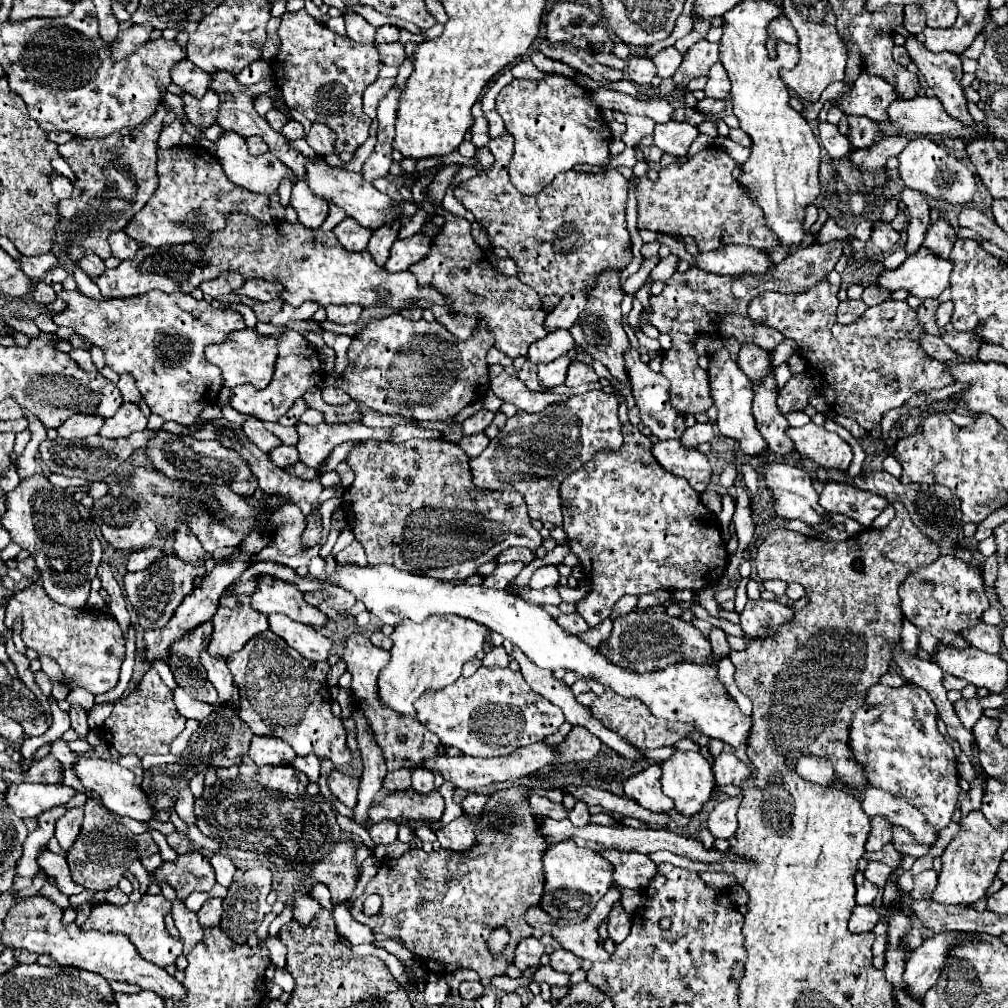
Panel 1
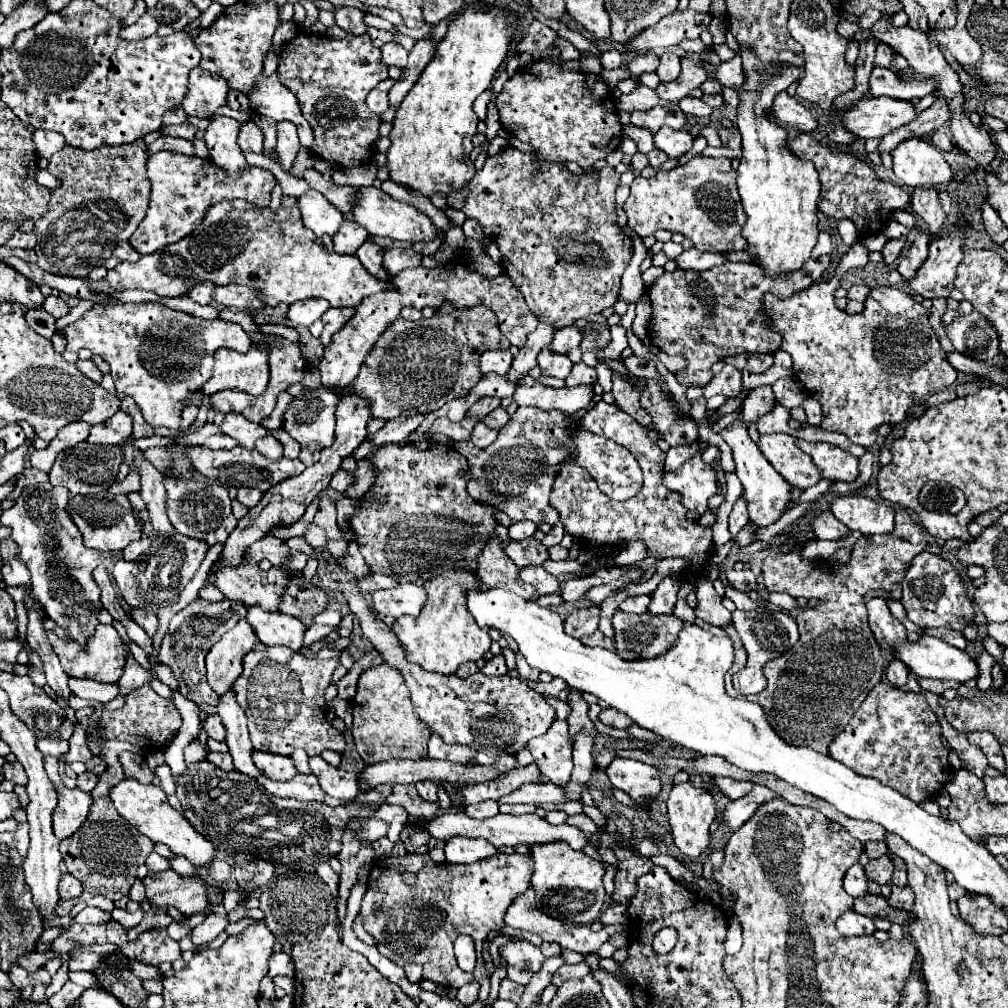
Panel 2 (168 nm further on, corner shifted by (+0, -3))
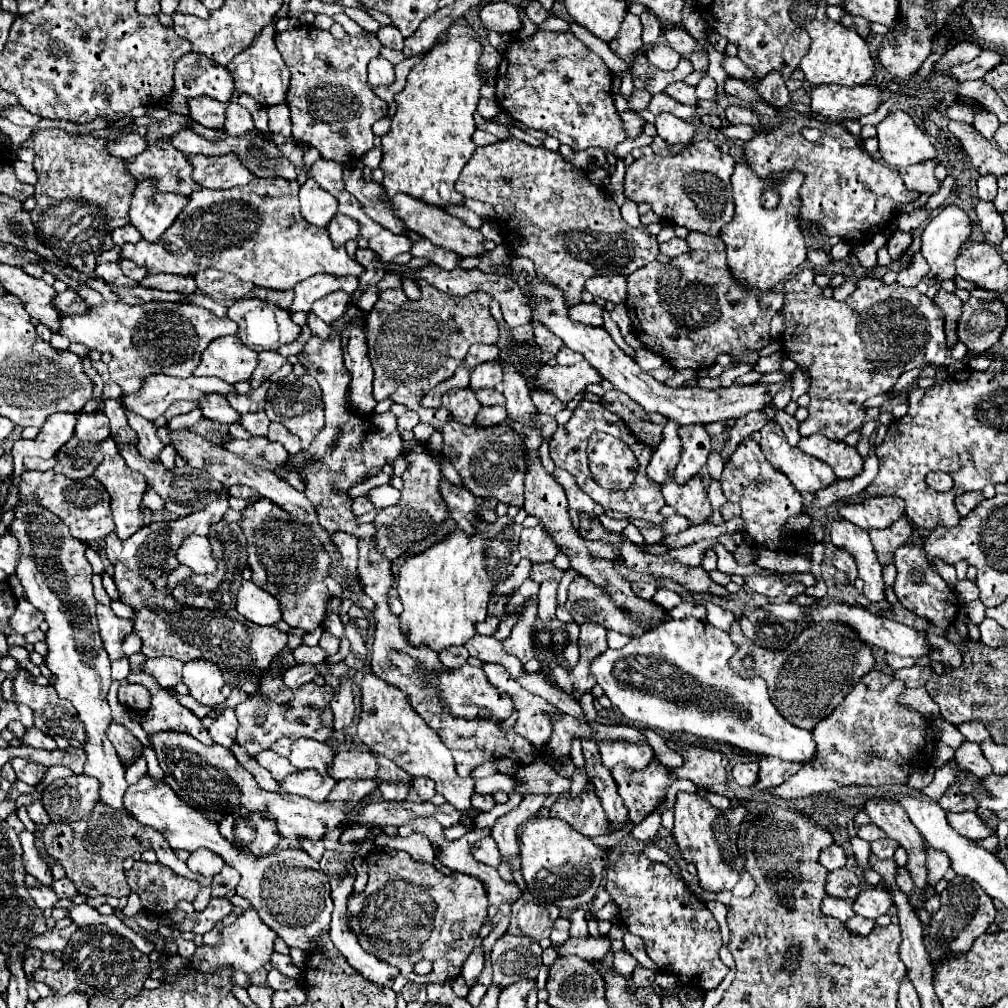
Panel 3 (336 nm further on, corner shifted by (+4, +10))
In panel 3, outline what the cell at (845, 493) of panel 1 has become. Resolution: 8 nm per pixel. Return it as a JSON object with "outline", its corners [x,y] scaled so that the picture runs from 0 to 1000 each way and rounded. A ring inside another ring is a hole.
{"outline":[[[870,492],[870,494],[858,494],[856,498],[848,498],[848,500],[832,498],[830,508],[838,516],[850,520],[856,526],[880,524],[898,510],[898,500],[894,494],[888,492],[880,492],[880,494]]]}

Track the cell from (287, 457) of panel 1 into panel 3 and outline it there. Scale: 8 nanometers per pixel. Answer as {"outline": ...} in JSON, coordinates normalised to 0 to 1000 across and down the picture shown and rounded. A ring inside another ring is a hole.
{"outline":[[[253,409],[253,411],[241,411],[239,415],[239,423],[249,429],[251,433],[265,433],[265,411],[263,409]]]}

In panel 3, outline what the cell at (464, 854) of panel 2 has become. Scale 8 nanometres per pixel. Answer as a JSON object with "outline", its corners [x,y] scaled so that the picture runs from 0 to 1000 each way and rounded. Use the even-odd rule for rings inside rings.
{"outline":[[[481,829],[475,835],[471,835],[471,853],[479,855],[479,857],[485,857],[489,861],[495,859],[497,847],[495,847],[495,841],[493,841],[493,837],[487,829]]]}

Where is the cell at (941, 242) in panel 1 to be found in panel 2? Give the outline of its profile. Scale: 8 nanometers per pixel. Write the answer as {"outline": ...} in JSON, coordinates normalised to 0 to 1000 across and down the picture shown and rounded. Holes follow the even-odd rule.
{"outline":[[[924,184],[908,186],[906,193],[904,193],[904,203],[906,203],[908,213],[912,213],[924,225],[926,237],[928,237],[930,229],[934,227],[934,223],[938,219],[938,209],[934,207],[930,188]]]}

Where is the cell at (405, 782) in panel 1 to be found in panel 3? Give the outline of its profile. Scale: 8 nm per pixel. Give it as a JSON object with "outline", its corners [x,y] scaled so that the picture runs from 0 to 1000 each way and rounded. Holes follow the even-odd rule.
{"outline":[[[338,774],[328,784],[324,794],[340,794],[340,796],[356,796],[364,788],[368,788],[376,778],[372,774]]]}

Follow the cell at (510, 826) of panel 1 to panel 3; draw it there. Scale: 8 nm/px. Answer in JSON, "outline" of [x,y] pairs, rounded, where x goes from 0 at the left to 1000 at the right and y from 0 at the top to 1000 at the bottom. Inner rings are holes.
{"outline":[[[370,843],[364,849],[364,859],[366,859],[364,881],[358,887],[346,889],[344,895],[346,917],[356,931],[356,937],[376,952],[394,958],[406,974],[428,976],[428,974],[443,974],[455,968],[463,948],[471,938],[475,921],[483,915],[485,893],[481,877],[457,865],[441,869],[430,857],[410,855],[410,851],[400,843],[396,843],[392,849],[386,849],[384,845],[378,843]],[[418,952],[426,952],[430,956],[430,962],[424,968],[414,968],[410,962],[412,956]]]}

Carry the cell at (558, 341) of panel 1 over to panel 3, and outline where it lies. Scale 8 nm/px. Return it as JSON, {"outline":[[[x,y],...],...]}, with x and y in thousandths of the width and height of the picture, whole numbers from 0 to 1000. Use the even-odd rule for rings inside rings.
{"outline":[[[572,302],[566,304],[566,317],[570,317],[570,321],[586,321],[586,323],[598,323],[598,315],[596,315],[598,306],[594,302]]]}

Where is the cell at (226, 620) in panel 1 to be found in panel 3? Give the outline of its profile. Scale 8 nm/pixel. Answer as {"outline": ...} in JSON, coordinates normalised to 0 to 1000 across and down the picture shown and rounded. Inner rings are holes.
{"outline":[[[207,655],[186,657],[182,661],[182,677],[186,679],[189,690],[201,700],[215,700],[223,696],[219,690],[219,683],[223,681],[221,665],[213,663]]]}

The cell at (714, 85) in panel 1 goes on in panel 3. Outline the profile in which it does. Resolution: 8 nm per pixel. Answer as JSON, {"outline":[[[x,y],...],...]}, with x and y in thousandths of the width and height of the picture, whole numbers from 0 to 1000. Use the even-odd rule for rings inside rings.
{"outline":[[[697,77],[697,79],[691,83],[691,95],[693,95],[693,97],[699,97],[699,99],[707,99],[709,87],[711,87],[711,81],[709,81],[707,77]]]}

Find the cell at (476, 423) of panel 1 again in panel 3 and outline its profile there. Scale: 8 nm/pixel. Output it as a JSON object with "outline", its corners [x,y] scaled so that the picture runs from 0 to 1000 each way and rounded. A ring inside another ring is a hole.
{"outline":[[[481,359],[475,361],[469,369],[467,369],[467,387],[479,387],[479,385],[489,385],[497,379],[497,363],[495,359]]]}

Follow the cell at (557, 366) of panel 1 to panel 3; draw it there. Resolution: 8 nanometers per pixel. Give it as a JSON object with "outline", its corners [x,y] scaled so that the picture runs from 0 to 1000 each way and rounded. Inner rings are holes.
{"outline":[[[537,321],[531,323],[531,339],[539,349],[545,349],[549,353],[553,353],[553,349],[559,345],[559,337],[555,337],[555,333],[551,333],[545,325],[539,325]]]}

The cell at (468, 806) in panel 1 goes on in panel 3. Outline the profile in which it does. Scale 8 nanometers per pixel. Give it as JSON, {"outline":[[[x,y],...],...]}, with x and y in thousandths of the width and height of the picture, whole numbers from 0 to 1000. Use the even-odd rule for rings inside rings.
{"outline":[[[469,788],[467,790],[467,798],[469,798],[469,802],[473,802],[473,804],[481,804],[481,806],[485,806],[489,800],[491,800],[491,792],[489,790],[479,790],[479,788]]]}

